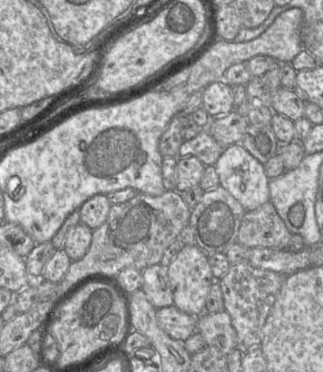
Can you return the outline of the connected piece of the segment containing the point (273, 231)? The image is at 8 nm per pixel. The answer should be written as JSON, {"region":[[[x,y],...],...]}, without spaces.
{"region":[[[269,201],[255,210],[245,212],[237,242],[247,248],[286,249],[292,235]]]}

